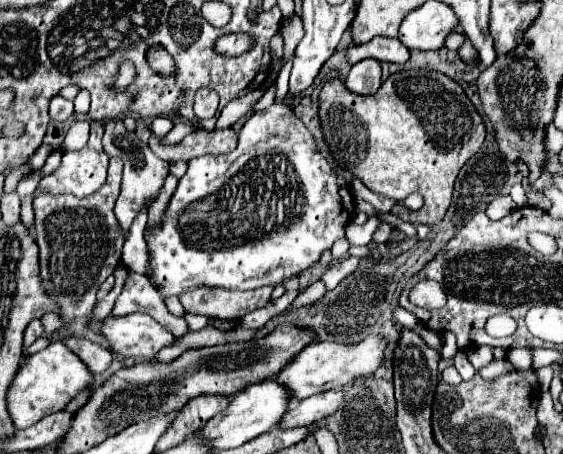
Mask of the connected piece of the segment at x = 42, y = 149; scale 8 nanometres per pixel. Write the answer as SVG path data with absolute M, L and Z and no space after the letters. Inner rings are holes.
M41 144L39 146L39 150L29 158L29 166L33 166L33 168L41 168L43 164L45 164L45 160L47 160L47 156L49 156L49 150L51 150L51 146L47 146L47 144Z

